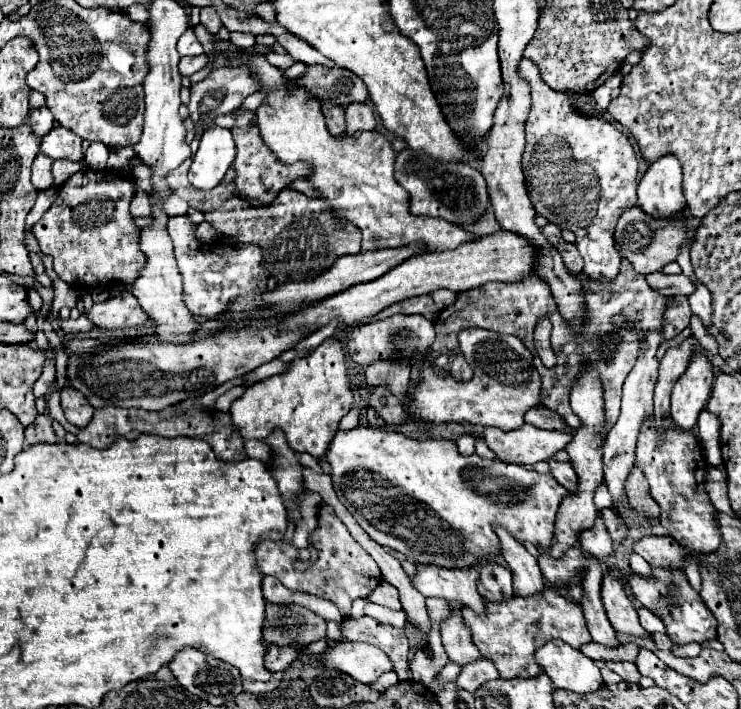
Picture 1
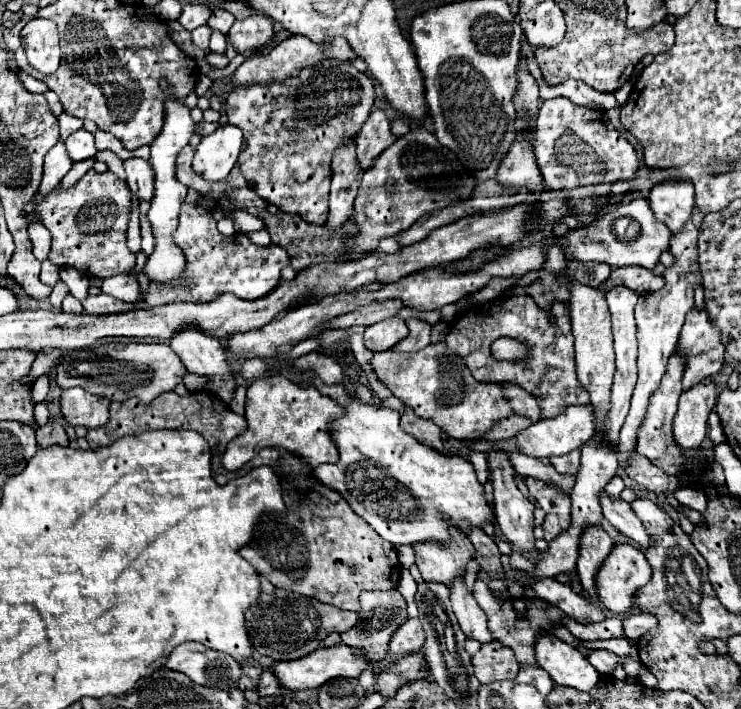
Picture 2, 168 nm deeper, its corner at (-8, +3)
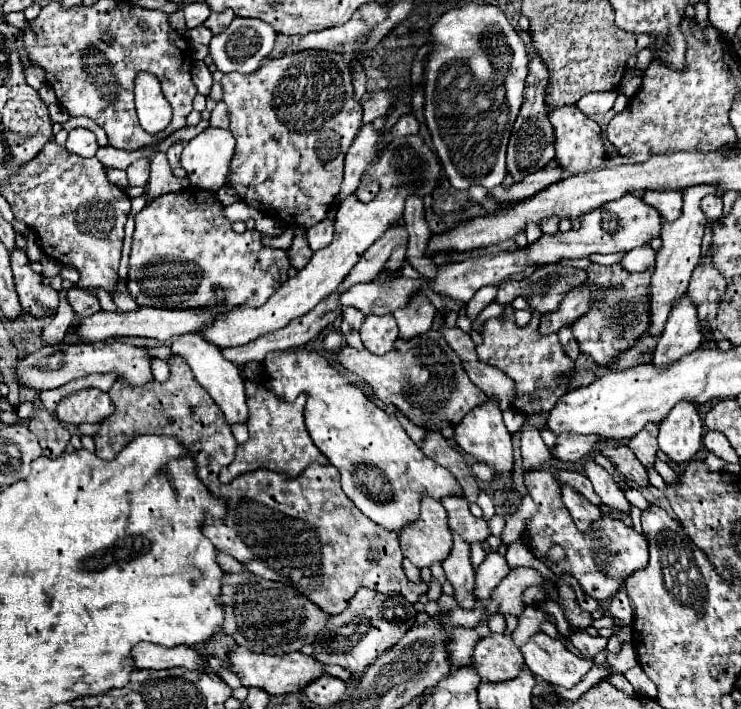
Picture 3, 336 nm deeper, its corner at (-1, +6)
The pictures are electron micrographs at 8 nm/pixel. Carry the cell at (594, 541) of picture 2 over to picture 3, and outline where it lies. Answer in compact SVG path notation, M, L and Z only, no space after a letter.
M563 486L561 488L561 496L563 496L563 504L565 508L571 512L571 518L575 522L575 526L583 532L589 534L595 526L595 522L601 520L601 510L597 506L593 506L589 500L585 500L579 492L575 492L573 488Z

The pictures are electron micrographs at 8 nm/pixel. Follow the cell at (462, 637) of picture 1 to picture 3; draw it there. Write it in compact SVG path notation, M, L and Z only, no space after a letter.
M453 534L453 550L443 562L443 570L449 584L453 586L453 598L457 600L457 606L471 610L475 606L475 570L471 568L469 560L469 546L459 534Z

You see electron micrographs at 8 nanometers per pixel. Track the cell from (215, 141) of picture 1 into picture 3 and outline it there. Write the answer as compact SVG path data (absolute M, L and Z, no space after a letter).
M213 126L189 140L181 154L181 166L187 170L189 182L195 188L217 192L227 182L233 148L233 134Z

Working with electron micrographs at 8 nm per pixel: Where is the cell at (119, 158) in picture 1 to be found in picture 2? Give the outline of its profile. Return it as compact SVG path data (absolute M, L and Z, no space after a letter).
M126 159L124 169L128 175L128 187L140 197L140 201L150 201L154 197L154 171L144 159Z

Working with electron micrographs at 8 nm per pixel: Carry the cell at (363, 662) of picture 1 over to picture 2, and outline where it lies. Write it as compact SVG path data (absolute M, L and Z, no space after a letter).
M336 645L336 647L330 647L330 649L320 647L320 649L316 649L314 653L302 657L302 659L282 661L282 663L272 665L272 671L274 671L280 687L290 689L290 691L314 689L314 687L320 687L334 677L358 677L364 669L374 669L374 665L370 665L370 661L364 657L364 651L354 655L354 649L350 649L346 645Z

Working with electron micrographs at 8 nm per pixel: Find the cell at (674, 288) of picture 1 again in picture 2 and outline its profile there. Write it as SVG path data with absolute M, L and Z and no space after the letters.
M620 267L620 269L612 269L610 277L606 283L602 283L602 291L610 291L612 287L624 285L630 291L634 291L636 295L644 295L644 293L652 293L662 289L664 281L662 277L656 277L650 269L642 269L642 267Z

